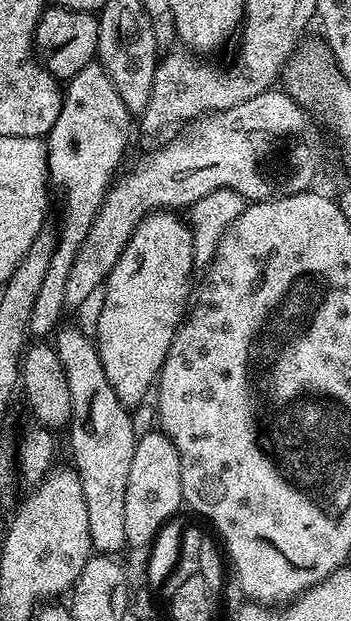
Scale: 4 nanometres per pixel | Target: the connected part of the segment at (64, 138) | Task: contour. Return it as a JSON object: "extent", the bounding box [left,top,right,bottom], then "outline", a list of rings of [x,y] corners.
{"extent":[28,61,134,340],"outline":[[[94,61],[82,69],[82,73],[67,80],[58,121],[54,121],[54,129],[50,129],[46,136],[48,171],[51,182],[64,187],[64,212],[58,218],[56,248],[54,258],[50,260],[50,270],[30,312],[28,334],[37,340],[47,340],[61,326],[60,318],[66,314],[64,301],[70,265],[74,265],[74,257],[78,257],[78,249],[82,249],[82,241],[86,241],[86,233],[90,233],[90,225],[94,225],[94,217],[121,170],[120,158],[128,147],[132,123],[134,117],[126,105],[122,105],[122,97],[118,97],[112,78],[99,62]]]}

